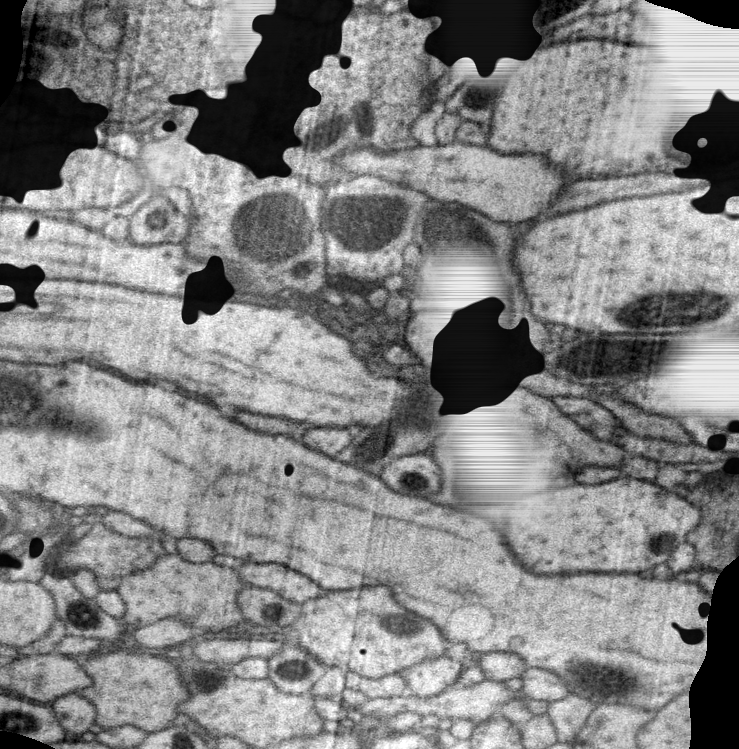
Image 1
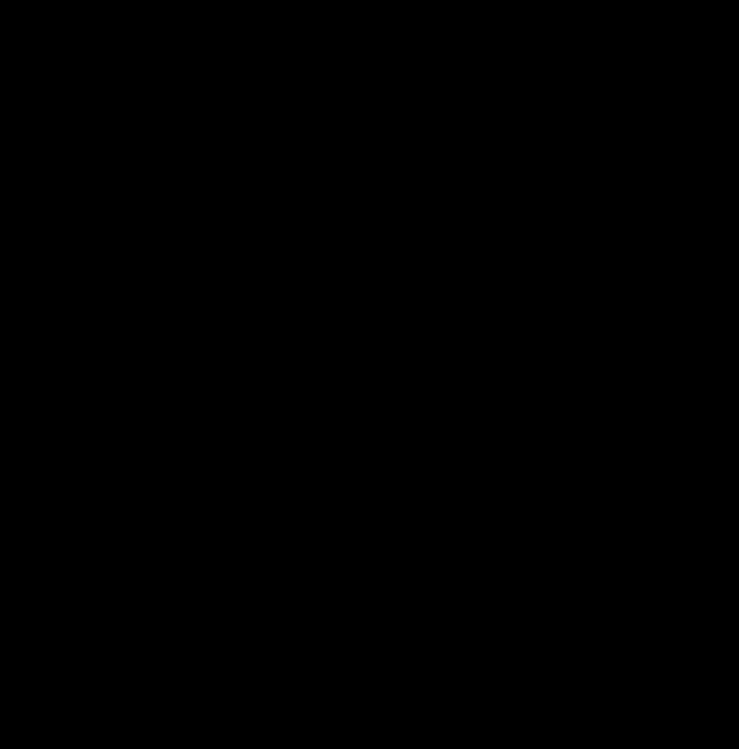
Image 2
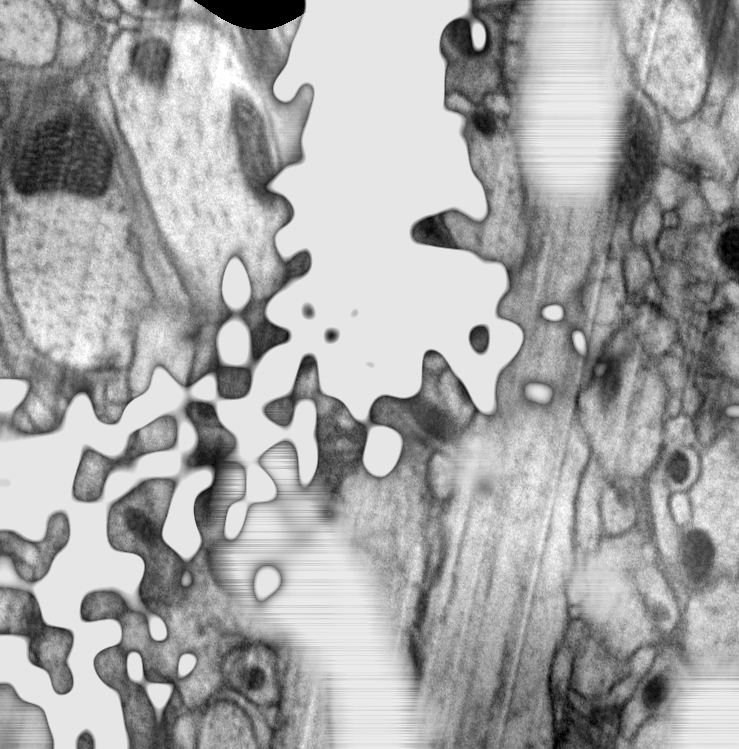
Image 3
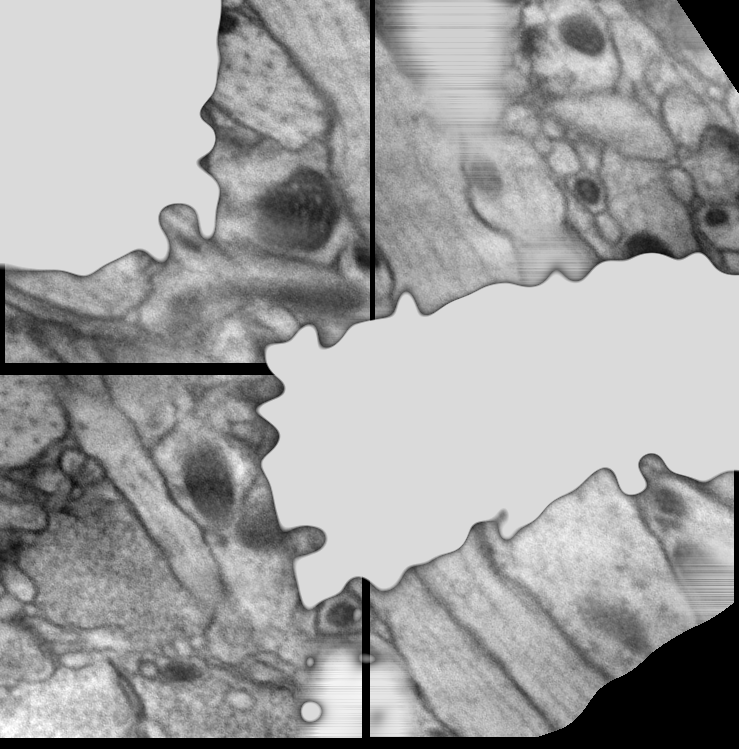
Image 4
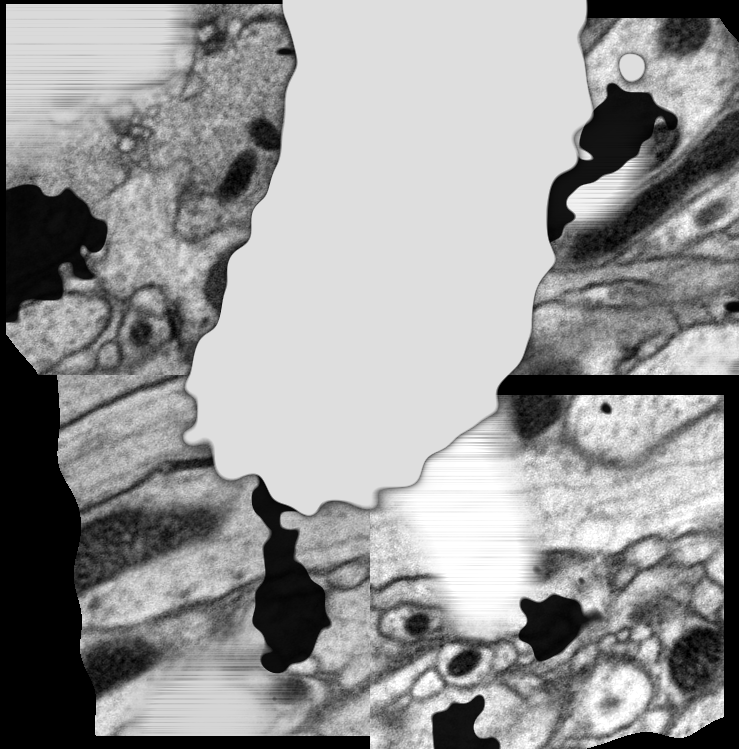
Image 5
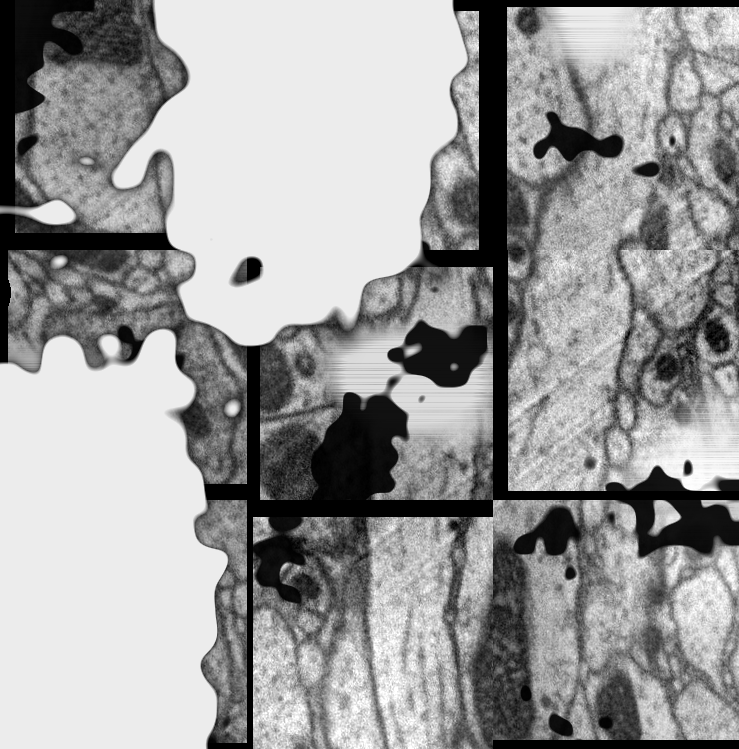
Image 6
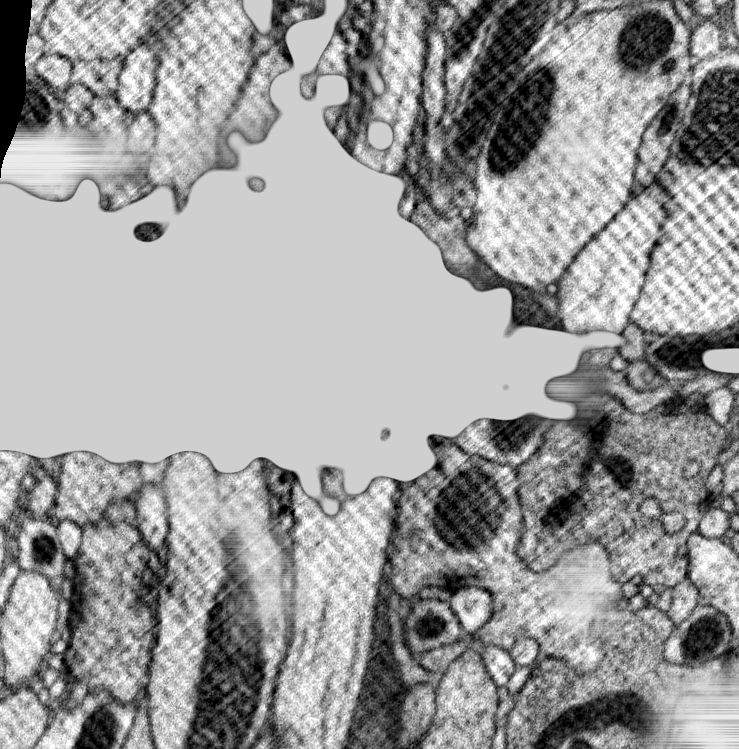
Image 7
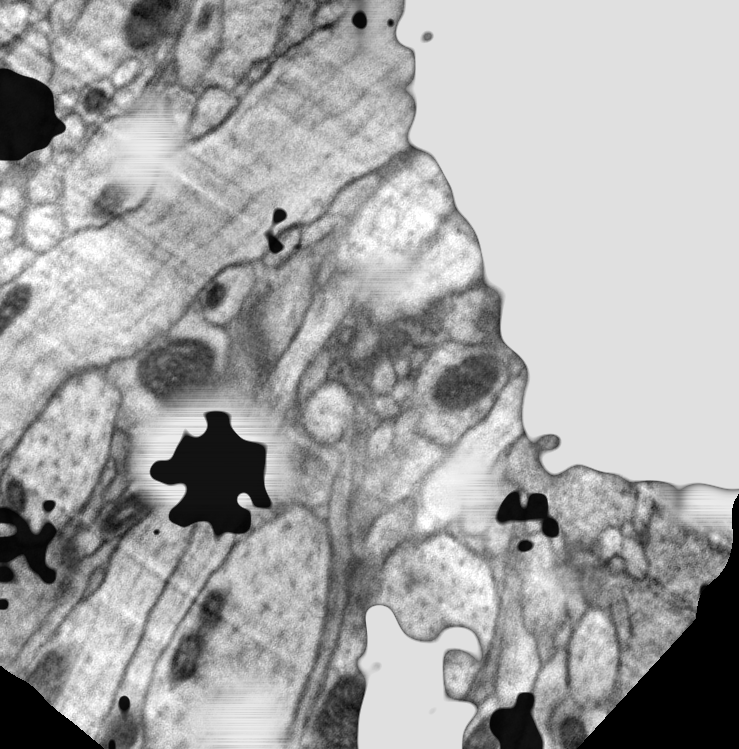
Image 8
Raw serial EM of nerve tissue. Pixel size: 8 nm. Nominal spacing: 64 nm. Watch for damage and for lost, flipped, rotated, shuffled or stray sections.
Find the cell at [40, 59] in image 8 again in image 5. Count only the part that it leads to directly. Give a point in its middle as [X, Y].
[523, 740]

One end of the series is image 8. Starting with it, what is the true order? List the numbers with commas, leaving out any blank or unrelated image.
8, 4, 3, 1, 5, 6, 7

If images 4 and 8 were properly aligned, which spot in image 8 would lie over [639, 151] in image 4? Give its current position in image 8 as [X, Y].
[42, 60]

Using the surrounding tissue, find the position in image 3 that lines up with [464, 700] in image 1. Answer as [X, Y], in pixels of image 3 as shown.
[676, 293]

